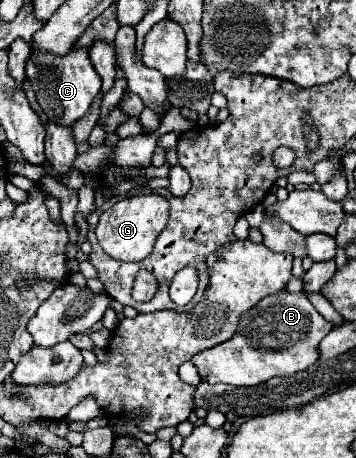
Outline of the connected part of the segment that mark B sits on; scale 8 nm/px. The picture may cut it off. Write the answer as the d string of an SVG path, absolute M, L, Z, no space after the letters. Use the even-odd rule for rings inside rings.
M282 290L280 294L268 296L258 306L248 310L242 316L236 336L232 340L228 340L220 346L214 346L212 350L204 350L202 354L194 354L192 364L198 368L198 376L208 384L224 382L224 384L232 384L232 386L256 386L274 376L292 376L296 372L306 370L308 366L312 366L318 360L318 342L328 334L328 324L330 322L310 304L306 294L302 294L302 292L288 294L286 290ZM264 342L288 342L288 346L266 348Z

